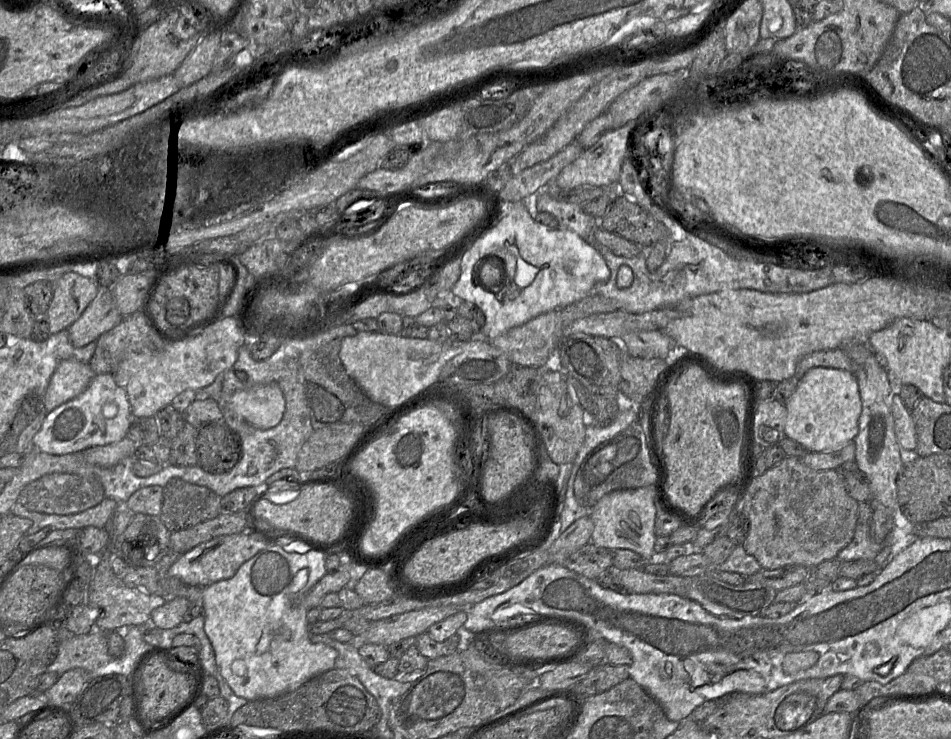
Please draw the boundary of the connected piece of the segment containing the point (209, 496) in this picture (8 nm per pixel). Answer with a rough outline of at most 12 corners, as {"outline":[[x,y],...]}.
{"outline":[[172,478],[159,517],[170,532],[220,513],[221,497]]}

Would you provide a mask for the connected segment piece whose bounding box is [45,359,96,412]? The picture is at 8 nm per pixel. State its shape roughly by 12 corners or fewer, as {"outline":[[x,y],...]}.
{"outline":[[60,361],[45,393],[46,412],[80,395],[89,363]]}

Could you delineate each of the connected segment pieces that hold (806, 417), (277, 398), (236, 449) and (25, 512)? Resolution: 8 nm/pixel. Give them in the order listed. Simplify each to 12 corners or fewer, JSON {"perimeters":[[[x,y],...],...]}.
{"perimeters":[[[813,367],[785,403],[785,435],[809,452],[854,441],[854,374]],[[277,384],[232,395],[237,415],[258,429],[276,426],[286,401]],[[224,422],[198,429],[198,465],[229,472],[241,440]],[[105,497],[85,511],[56,515],[33,512],[16,502],[9,510],[28,518],[27,535],[43,528],[104,528],[120,505]]]}

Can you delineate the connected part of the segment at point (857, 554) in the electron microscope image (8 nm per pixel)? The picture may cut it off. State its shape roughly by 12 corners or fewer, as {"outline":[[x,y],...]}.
{"outline":[[857,519],[853,539],[838,553],[842,562],[875,560],[883,544],[870,523]]}

